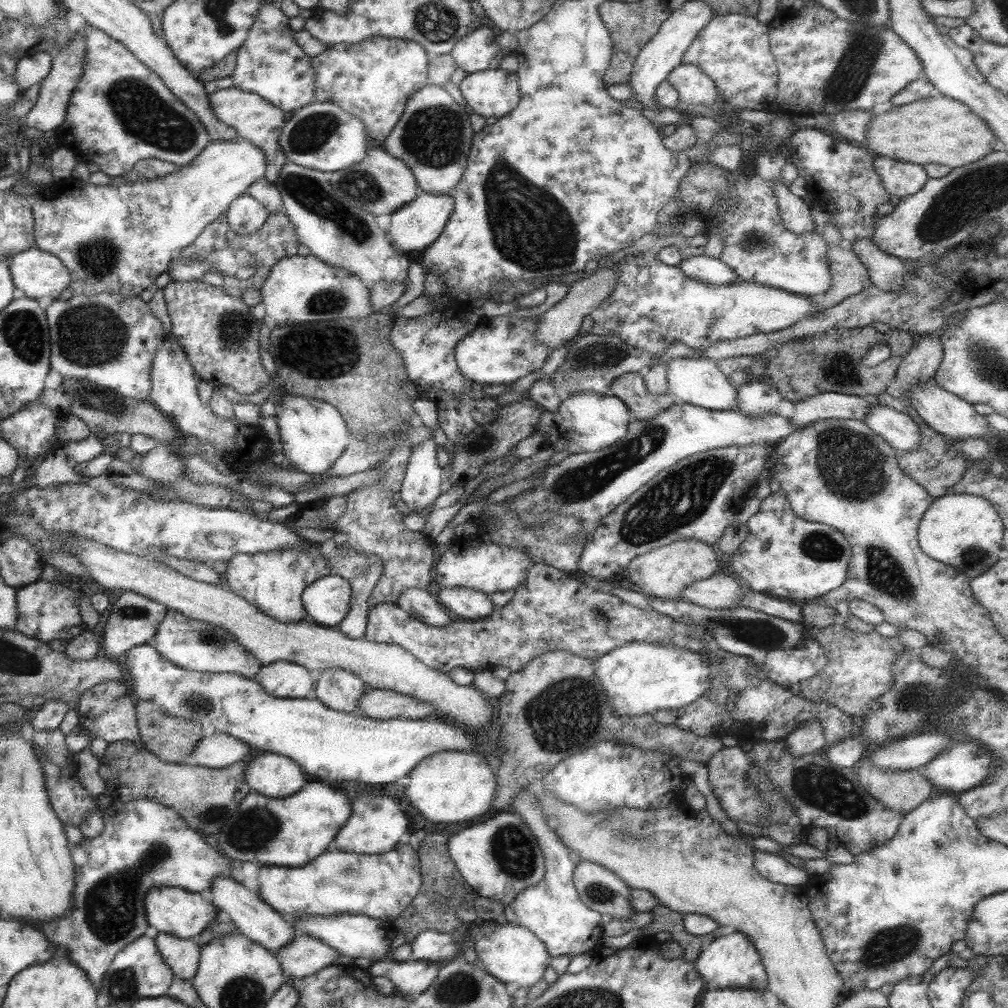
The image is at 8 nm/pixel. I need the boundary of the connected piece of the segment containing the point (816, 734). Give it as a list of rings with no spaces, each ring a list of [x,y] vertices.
[[[818,719],[804,721],[798,728],[792,730],[788,737],[784,738],[788,753],[792,756],[804,756],[822,752],[820,748],[825,746],[824,727]]]

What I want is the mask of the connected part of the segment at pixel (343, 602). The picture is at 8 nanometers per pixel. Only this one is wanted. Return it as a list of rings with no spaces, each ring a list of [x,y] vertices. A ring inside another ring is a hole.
[[[338,574],[316,579],[302,593],[302,604],[308,618],[324,627],[340,624],[350,610],[351,600],[350,582]]]

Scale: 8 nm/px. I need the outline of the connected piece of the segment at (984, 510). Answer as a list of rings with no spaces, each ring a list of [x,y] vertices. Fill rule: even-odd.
[[[954,492],[935,498],[924,512],[917,532],[920,551],[970,579],[984,574],[1002,558],[1002,538],[1002,519],[988,499]]]

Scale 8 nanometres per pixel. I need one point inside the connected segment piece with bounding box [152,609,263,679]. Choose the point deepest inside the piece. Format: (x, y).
(198, 646)

